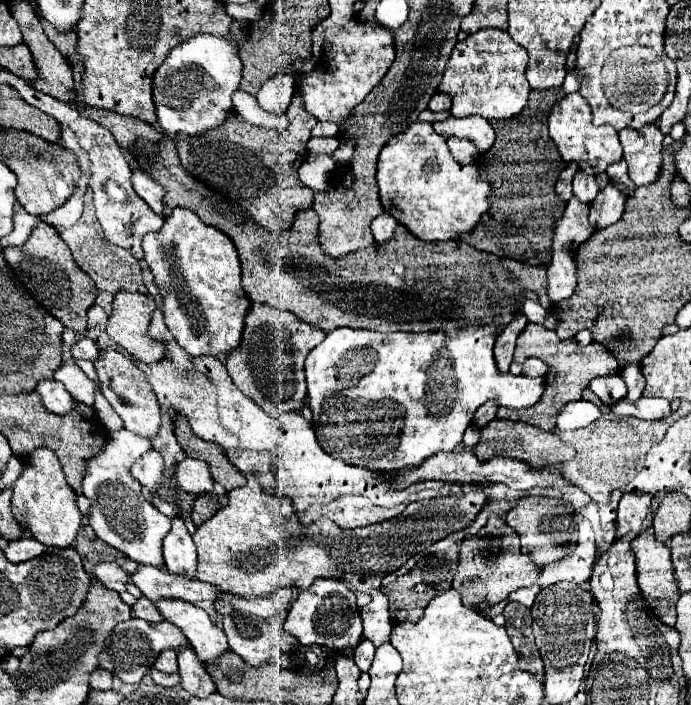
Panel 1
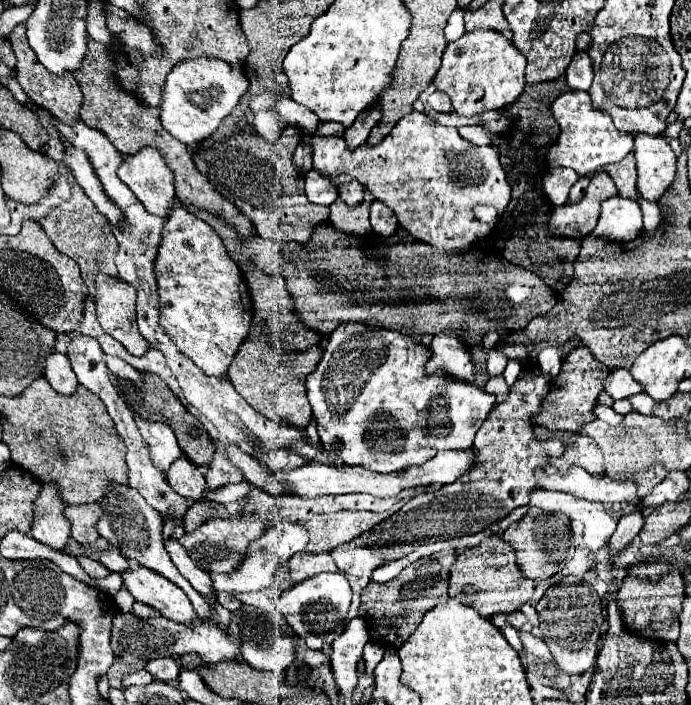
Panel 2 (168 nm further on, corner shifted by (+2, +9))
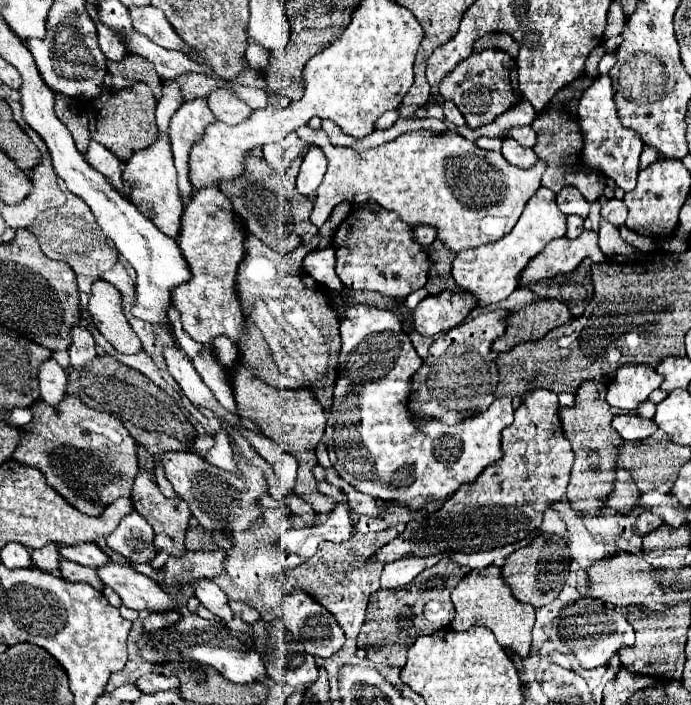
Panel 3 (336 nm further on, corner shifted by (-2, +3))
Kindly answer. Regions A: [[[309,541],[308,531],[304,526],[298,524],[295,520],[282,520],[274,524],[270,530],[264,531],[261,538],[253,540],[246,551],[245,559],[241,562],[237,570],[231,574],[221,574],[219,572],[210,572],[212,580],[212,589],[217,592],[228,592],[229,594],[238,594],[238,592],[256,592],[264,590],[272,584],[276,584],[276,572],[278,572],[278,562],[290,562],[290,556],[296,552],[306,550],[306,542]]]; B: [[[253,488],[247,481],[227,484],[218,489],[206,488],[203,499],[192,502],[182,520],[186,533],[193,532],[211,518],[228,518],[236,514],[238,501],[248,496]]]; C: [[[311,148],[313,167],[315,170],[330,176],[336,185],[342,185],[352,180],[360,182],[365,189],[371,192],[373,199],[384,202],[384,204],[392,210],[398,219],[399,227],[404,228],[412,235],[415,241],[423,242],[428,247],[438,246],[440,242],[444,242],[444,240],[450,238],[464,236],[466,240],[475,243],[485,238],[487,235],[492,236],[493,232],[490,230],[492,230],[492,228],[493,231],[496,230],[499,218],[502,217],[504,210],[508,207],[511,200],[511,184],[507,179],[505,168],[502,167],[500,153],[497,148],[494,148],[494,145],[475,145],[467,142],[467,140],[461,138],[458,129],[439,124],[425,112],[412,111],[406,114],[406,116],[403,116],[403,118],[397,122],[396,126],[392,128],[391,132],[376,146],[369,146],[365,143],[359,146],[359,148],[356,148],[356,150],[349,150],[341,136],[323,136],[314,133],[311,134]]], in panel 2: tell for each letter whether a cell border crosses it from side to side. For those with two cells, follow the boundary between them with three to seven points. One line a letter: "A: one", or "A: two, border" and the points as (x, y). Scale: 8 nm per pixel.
A: one
B: two, border (203, 499), (211, 499), (222, 503), (229, 514)
C: one

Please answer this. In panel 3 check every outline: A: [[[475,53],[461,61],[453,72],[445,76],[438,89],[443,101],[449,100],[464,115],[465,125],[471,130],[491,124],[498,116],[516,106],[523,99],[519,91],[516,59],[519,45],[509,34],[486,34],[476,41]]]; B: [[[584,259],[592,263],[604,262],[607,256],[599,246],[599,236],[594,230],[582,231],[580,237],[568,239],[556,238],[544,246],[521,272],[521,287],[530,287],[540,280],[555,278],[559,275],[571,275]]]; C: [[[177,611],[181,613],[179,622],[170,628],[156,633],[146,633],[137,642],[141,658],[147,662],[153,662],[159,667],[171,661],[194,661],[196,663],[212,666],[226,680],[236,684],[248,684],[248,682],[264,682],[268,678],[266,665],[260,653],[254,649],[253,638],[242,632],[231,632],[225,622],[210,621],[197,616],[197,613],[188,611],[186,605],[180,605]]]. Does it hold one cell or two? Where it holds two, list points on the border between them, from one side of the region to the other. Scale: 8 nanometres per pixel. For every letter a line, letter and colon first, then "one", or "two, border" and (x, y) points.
A: two, border (475, 53), (484, 49), (494, 48), (500, 49), (514, 59)
B: one
C: one

